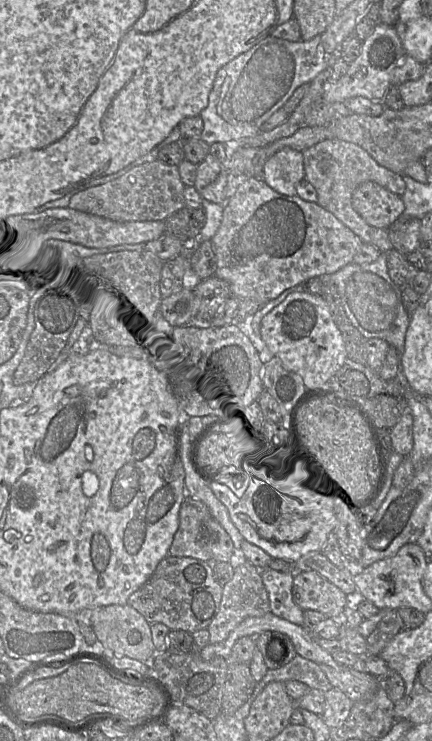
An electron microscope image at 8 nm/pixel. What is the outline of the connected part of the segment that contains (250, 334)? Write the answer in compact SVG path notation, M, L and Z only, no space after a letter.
M303 284L285 290L277 298L270 300L263 305L253 316L248 317L243 323L236 325L239 330L250 340L251 344L257 351L263 365L273 356L269 352L265 342L261 338L260 323L265 315L273 308L279 305L288 295L294 292L304 292Z

